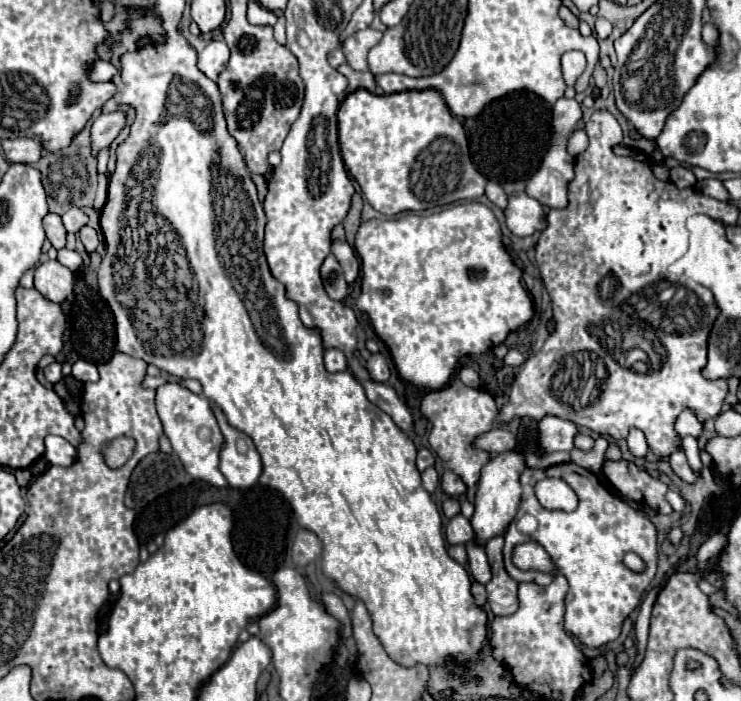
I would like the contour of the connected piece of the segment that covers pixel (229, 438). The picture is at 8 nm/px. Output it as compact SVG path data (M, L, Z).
M213 405L215 419L223 433L223 449L219 451L219 469L227 477L227 483L237 489L247 489L257 483L261 475L261 459L255 443L243 431L227 423L225 413Z

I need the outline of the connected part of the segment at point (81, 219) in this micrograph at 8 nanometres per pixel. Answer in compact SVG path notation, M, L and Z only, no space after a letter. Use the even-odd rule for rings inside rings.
M71 207L65 215L63 215L63 225L69 233L79 233L79 229L89 221L89 217L83 213L83 209L79 207Z

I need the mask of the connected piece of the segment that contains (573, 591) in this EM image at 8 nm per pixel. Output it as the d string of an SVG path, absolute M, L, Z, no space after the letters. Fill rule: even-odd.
M561 463L543 471L525 469L521 473L521 485L523 485L523 495L519 503L519 513L515 521L511 521L505 533L503 559L505 559L507 573L517 583L535 581L537 585L549 585L551 581L547 573L519 571L511 563L511 553L517 543L523 543L527 538L539 541L545 547L545 551L551 555L559 571L569 581L569 591L565 595L567 633L577 637L583 647L591 647L591 649L597 649L609 641L615 641L621 635L625 617L639 605L643 591L649 587L651 579L655 577L655 571L657 571L655 525L649 521L649 517L643 511L633 509L631 505L627 505L627 501L607 491L591 471L575 463ZM543 477L561 477L577 493L579 507L573 513L563 513L563 511L551 513L539 507L539 501L533 493L533 485ZM627 551L633 551L635 555L639 555L647 567L639 573L627 569L623 565L623 555Z

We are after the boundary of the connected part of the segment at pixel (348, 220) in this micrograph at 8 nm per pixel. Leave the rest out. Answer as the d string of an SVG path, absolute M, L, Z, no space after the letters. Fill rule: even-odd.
M359 193L353 195L353 203L351 203L351 209L343 221L343 227L345 227L345 233L347 233L347 243L353 245L355 241L355 233L357 233L357 227L361 223L361 209L363 209L363 199Z

